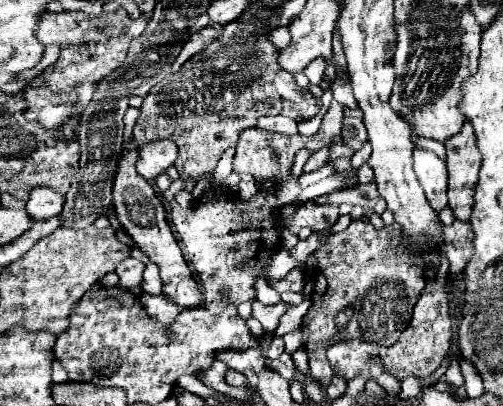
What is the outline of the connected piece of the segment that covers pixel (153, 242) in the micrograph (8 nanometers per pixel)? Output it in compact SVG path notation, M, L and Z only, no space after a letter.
M125 141L123 143L123 151L119 155L117 161L117 175L115 175L115 183L113 183L113 209L115 215L119 219L119 223L123 225L123 229L129 233L129 237L135 241L135 245L153 261L159 265L161 269L161 279L163 279L163 293L171 297L171 301L183 309L183 307L195 307L203 303L201 291L197 281L193 279L187 261L181 253L181 247L175 239L175 235L169 229L167 217L165 217L165 209L157 197L157 191L153 189L153 185L149 181L145 181L137 171L135 171L135 163L137 163L137 153L139 147L133 141Z

